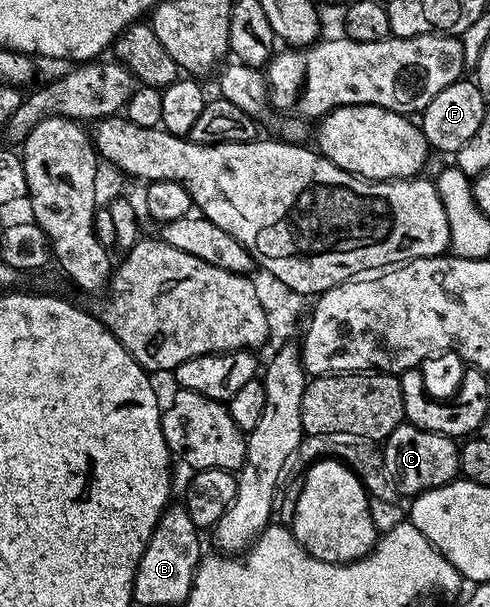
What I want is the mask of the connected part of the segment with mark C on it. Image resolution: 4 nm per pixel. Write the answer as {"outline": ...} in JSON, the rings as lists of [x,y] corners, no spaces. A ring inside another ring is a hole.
{"outline":[[[405,421],[383,440],[382,450],[386,470],[404,497],[415,497],[423,491],[438,489],[438,485],[446,485],[460,475],[460,449],[451,435],[423,431]]]}

